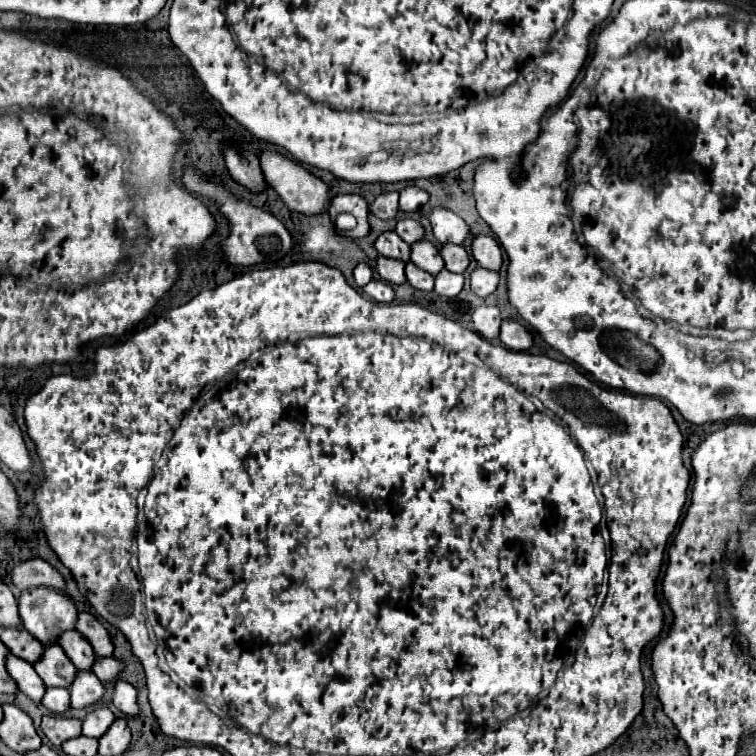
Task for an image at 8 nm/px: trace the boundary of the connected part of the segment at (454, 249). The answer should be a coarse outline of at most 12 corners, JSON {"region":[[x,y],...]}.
{"region":[[446,243],[440,255],[446,269],[464,273],[470,257],[462,245]]}

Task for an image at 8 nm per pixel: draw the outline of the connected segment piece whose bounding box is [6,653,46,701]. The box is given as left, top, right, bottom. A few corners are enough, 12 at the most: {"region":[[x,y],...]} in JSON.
{"region":[[6,655],[6,671],[24,695],[40,701],[46,687],[28,661]]}

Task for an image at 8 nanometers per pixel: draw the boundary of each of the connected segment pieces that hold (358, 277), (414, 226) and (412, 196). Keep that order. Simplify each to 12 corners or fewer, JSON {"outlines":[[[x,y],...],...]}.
{"outlines":[[[368,263],[354,267],[354,281],[364,287],[372,281],[372,269]],[[400,219],[398,233],[408,245],[424,239],[416,219]],[[414,187],[400,191],[400,209],[418,211],[428,193]]]}

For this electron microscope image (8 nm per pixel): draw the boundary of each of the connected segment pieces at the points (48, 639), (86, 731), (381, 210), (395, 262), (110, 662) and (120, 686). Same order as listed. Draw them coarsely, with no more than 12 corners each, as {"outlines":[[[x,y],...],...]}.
{"outlines":[[[48,587],[22,591],[22,625],[42,643],[74,629],[76,605]],[[108,707],[94,709],[82,721],[82,735],[102,737],[114,721]],[[382,193],[370,205],[380,219],[398,215],[398,193]],[[376,259],[378,275],[388,283],[404,283],[400,259]],[[96,657],[92,673],[112,683],[124,667],[114,657]],[[126,681],[114,683],[112,703],[124,715],[136,717],[136,689]]]}

